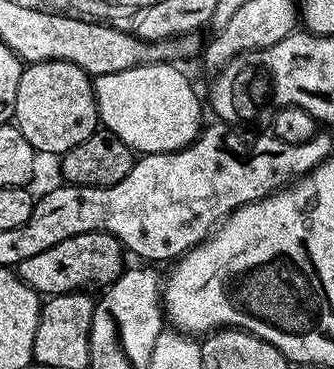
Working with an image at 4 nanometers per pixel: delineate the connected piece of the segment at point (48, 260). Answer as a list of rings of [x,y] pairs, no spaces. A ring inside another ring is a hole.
[[[95,230],[82,236],[70,236],[70,240],[62,240],[62,244],[54,244],[54,248],[46,248],[46,252],[30,256],[30,260],[22,260],[18,273],[22,281],[41,296],[75,294],[87,291],[87,286],[107,287],[118,275],[124,273],[124,258],[126,251],[113,234]]]

